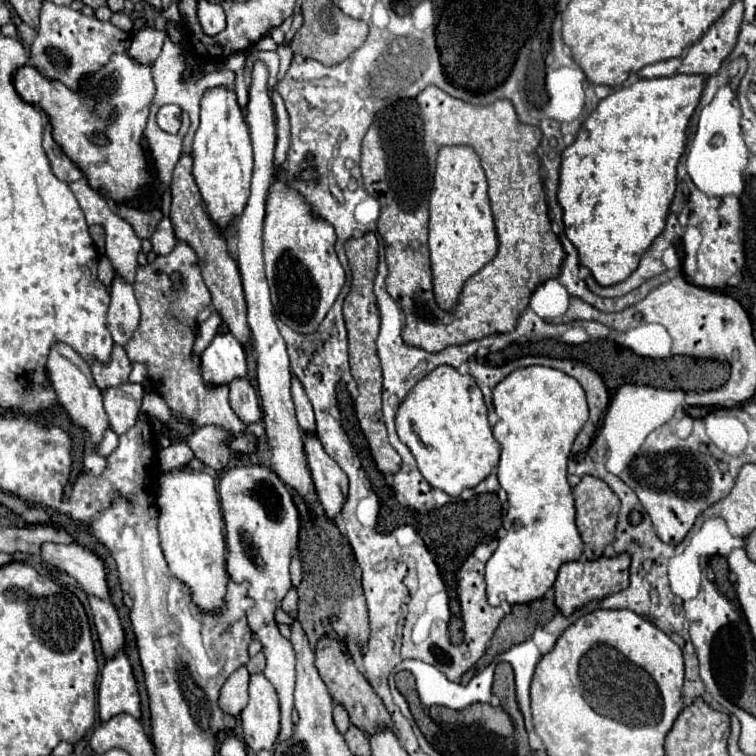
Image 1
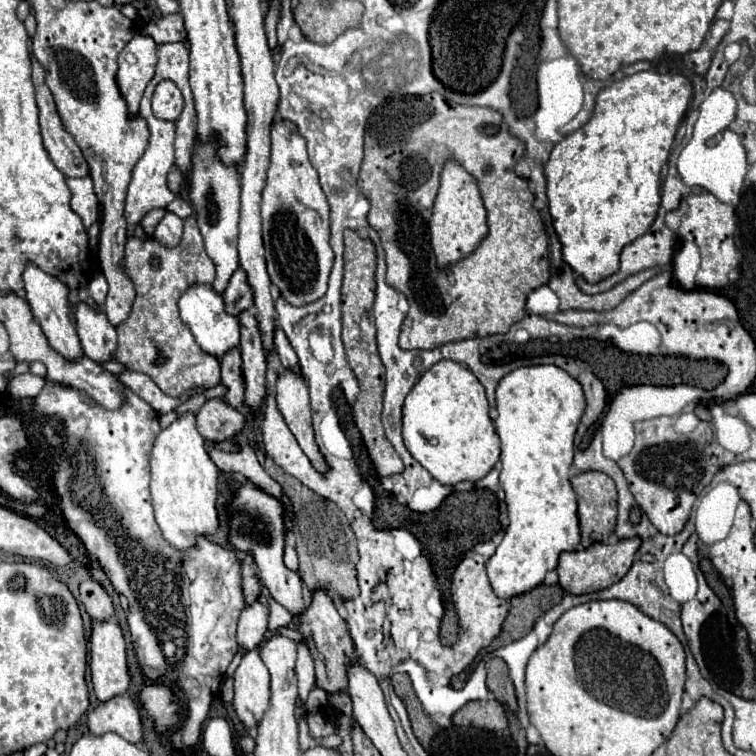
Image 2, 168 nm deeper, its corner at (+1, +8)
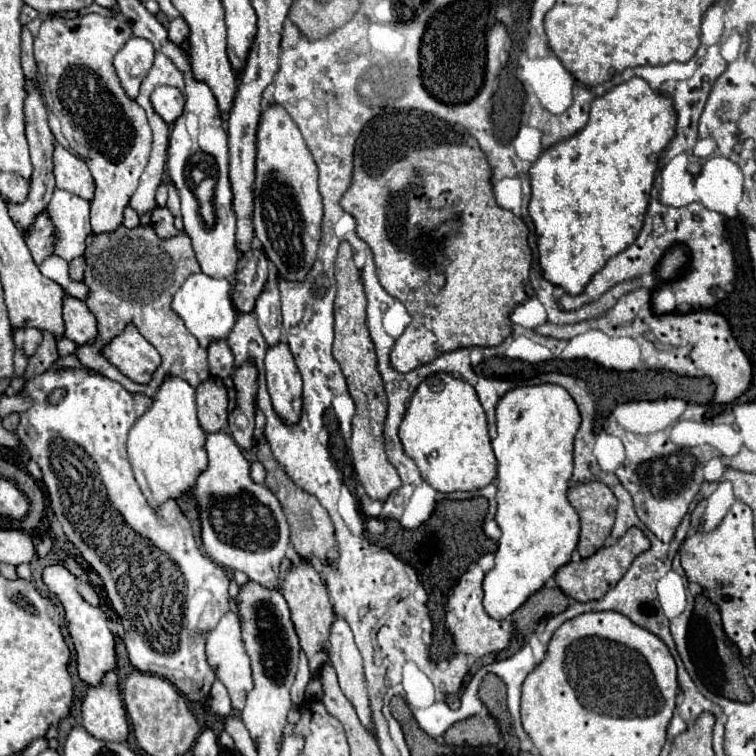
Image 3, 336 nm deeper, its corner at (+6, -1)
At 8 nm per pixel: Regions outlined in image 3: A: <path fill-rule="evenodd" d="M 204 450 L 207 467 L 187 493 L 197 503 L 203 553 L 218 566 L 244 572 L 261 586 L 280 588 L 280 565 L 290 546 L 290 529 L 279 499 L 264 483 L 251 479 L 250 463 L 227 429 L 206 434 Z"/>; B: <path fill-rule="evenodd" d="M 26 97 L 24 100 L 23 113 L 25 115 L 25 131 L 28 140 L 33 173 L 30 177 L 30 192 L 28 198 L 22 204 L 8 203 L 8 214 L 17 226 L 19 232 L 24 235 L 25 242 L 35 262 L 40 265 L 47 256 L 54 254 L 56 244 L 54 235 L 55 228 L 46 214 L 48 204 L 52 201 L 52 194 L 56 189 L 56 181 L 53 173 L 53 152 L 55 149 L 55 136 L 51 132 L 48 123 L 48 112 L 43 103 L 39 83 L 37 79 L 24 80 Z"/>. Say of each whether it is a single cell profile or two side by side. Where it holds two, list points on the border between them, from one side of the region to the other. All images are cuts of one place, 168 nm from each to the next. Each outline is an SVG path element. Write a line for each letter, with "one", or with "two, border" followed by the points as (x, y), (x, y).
A: one
B: two, border (45, 213), (40, 213), (33, 220), (32, 227), (23, 234)

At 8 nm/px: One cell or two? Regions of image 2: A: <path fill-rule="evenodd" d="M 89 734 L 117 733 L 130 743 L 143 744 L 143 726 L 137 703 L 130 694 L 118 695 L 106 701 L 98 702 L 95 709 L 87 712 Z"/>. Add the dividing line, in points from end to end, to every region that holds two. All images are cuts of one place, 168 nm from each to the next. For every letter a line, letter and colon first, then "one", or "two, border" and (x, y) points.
A: one

